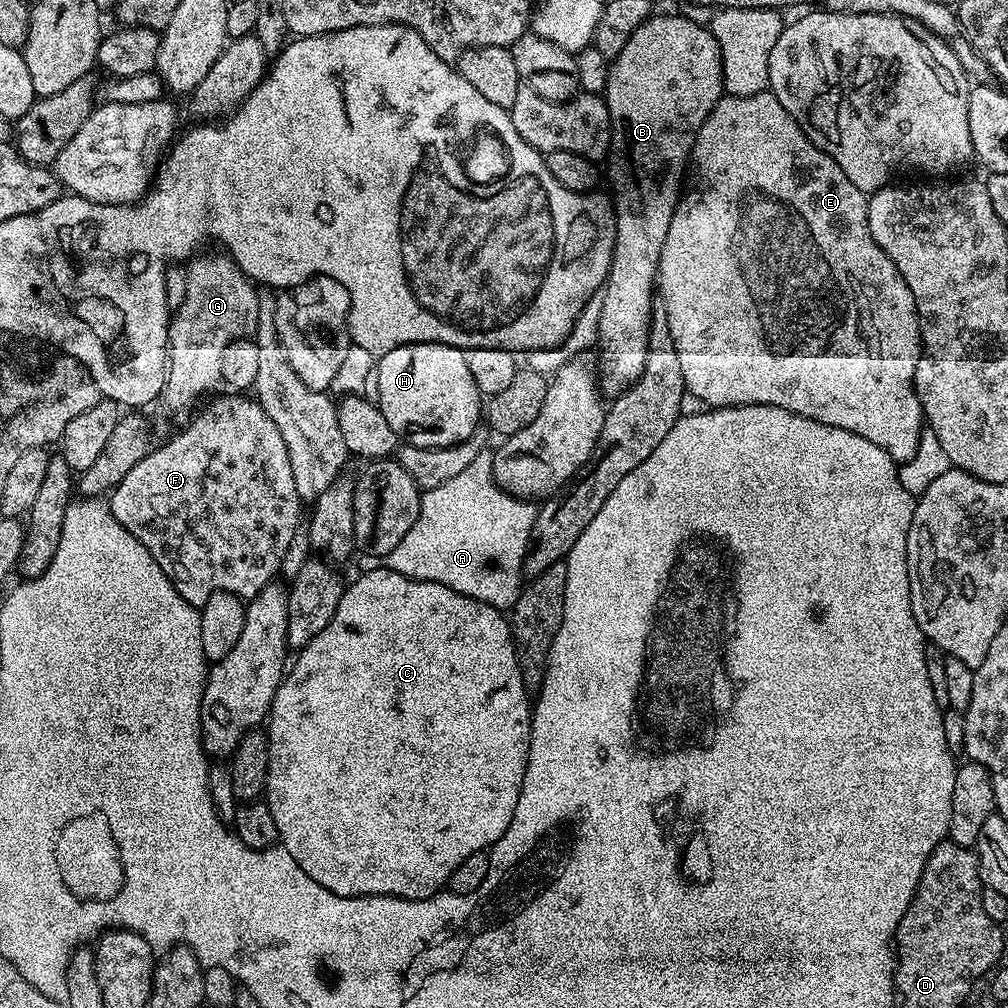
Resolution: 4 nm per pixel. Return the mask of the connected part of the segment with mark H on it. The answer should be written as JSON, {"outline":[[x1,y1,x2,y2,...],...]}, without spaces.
{"outline":[[407,344,406,346,398,346,398,350,390,350,384,356,379,357,378,363,378,387,379,397,375,403,380,409,382,418,386,418,386,422,390,422,390,430,394,430,394,434,406,444,413,444,419,448,445,448,446,446,454,446,461,444,466,438,470,438,470,434,474,434,477,428,482,424,482,397,478,386,474,386,474,374,470,374,470,370,466,367,466,358,464,357,465,349,451,348,445,344]]}

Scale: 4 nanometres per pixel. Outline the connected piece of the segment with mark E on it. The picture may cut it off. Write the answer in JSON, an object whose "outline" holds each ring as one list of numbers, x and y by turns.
{"outline":[[771,91,759,92,753,96,725,95,716,103,712,113,705,118,704,125,696,133,696,140,692,144,690,167,686,172,686,187,681,191,680,199,676,201,676,208,670,218,670,230,666,230,666,242,662,242,662,254,660,255,660,265,656,271,656,279,658,281,658,300,659,303,666,306,666,322,670,322,670,338,674,338,674,350,678,350,678,363,682,366,685,389,690,394,695,394,697,398,702,398,702,402,706,402,709,409,737,408,751,404,778,406,782,410,802,414,802,418,810,418,814,422,822,422,826,426,838,426,842,430,850,430,850,434,858,434,858,438,866,438,866,442,874,442,874,446,882,446,882,450,886,450,886,454,890,454,890,458,897,462,914,458,914,454,918,450,918,442,926,428,924,411,918,402,916,388,912,384,914,370,918,370,918,358,922,351,920,319,916,313,914,294,910,290,910,286,906,286,902,274,898,274,892,259,880,249,878,242,874,242,874,238,870,234,868,196,862,190,858,190,858,186,854,186,854,182,850,182,850,178,846,178,846,174,842,174,842,166,838,166,838,162,834,162,834,158,830,158,830,154,818,150,818,146,814,146,814,142,810,142,810,138,806,138,806,134,800,129,798,122,784,109,782,102,778,102,778,98,772,95]]}

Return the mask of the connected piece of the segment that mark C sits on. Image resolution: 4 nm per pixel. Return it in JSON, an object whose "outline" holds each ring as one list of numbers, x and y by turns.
{"outline":[[383,566,360,572,353,584,349,583,344,589,342,598,338,602,338,610,334,610,334,618,330,618,330,626,322,630,308,643,305,648,299,649,287,669,284,680,278,686,272,709,268,712,266,731,268,733,268,777,264,783,263,799,266,801,270,814,274,814,274,826,278,826,279,843,288,851,290,858,318,882,326,890,339,896,401,896,407,900,421,900,436,895,447,885,450,874,458,870,461,862,466,862,470,854,491,849,506,834,510,826,510,818,514,818,514,806,518,806,518,794,522,790,522,778,526,774,526,762,530,750,530,730,532,729,532,704,530,690,524,684,520,673,520,663,514,650,512,641,512,626,509,617,501,609,486,606,486,602,478,602,466,594,458,594,458,590,450,590,450,586,442,586,438,582,429,580,411,580,409,576,398,574,394,570]]}

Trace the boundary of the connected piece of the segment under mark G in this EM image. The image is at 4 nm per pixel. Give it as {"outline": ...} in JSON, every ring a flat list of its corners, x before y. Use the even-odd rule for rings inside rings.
{"outline":[[227,254,197,255,186,268,186,298,171,313,166,333,168,376,158,401,168,412,184,412,199,396,221,383,222,353,235,340,251,337,258,326,257,285]]}

